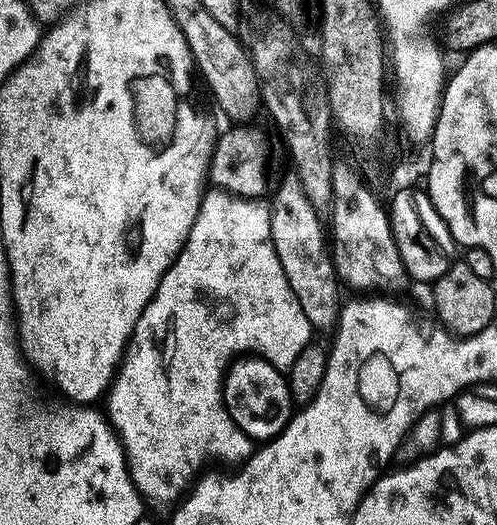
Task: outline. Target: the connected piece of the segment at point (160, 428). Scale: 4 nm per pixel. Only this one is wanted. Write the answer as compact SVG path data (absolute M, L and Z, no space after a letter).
M213 189L210 192L210 195L208 192L201 200L201 208L195 217L195 225L191 225L191 233L187 237L187 241L181 246L177 259L169 266L167 273L163 273L151 301L143 309L143 313L133 330L133 336L129 339L129 346L122 358L120 368L107 392L107 400L109 399L107 418L113 430L116 431L121 446L125 449L129 475L132 476L133 483L142 496L146 500L154 499L157 503L171 502L170 504L172 504L174 501L180 500L183 492L194 482L195 476L202 470L200 467L208 459L226 459L227 462L233 463L232 465L240 465L253 454L255 450L254 440L250 439L247 433L243 433L243 429L239 429L239 425L235 425L235 421L229 416L225 408L225 398L221 389L229 364L246 353L252 353L259 357L263 351L273 351L273 355L296 355L296 357L299 357L299 353L303 353L303 349L310 346L312 339L309 338L315 335L315 329L307 319L307 313L303 313L291 285L287 285L283 265L279 265L279 257L275 253L271 241L269 207L264 202L255 199L243 199L220 189Z

